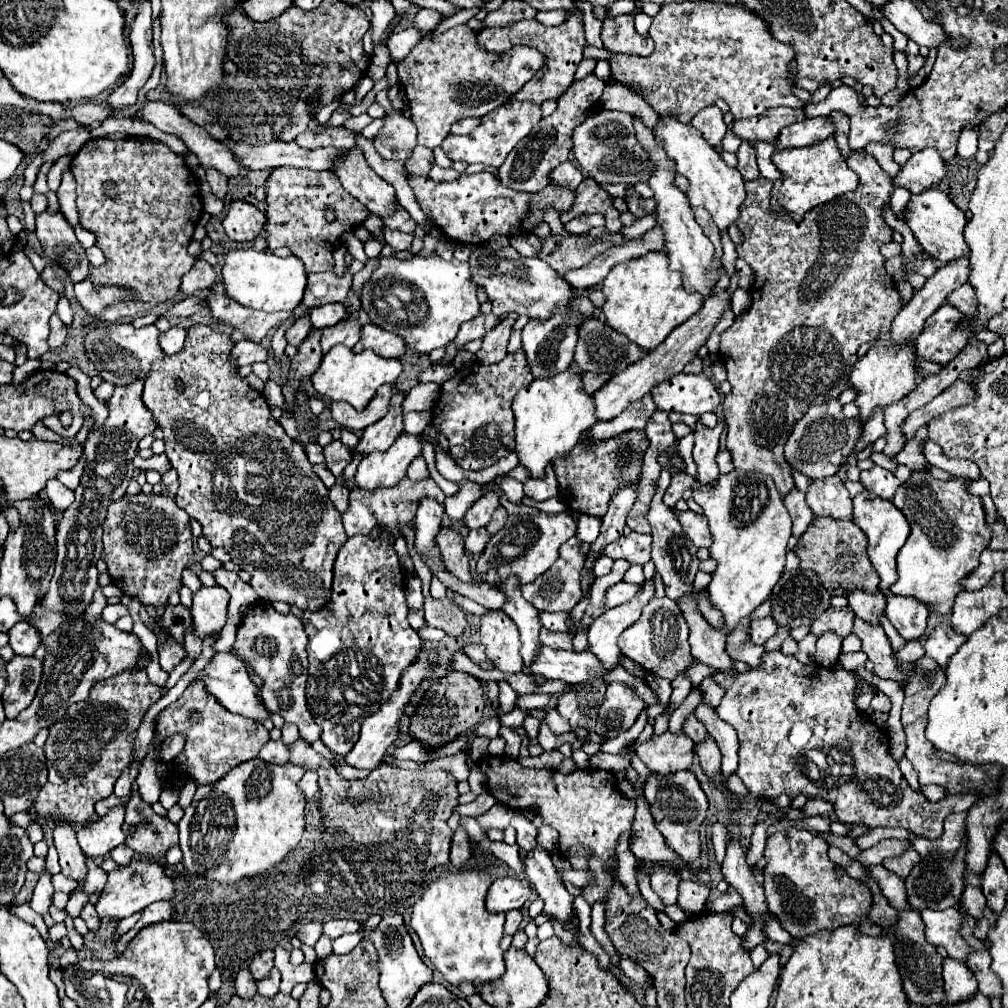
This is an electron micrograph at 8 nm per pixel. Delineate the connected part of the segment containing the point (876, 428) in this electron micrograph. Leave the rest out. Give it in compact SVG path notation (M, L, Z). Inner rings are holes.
M877 411L867 423L867 429L863 429L863 433L861 433L861 437L859 437L859 441L857 441L857 447L855 447L855 451L853 453L849 453L845 459L843 459L843 463L841 463L841 469L861 451L861 449L865 449L869 443L873 443L873 439L879 439L881 435L885 435L885 423L883 423L883 411Z

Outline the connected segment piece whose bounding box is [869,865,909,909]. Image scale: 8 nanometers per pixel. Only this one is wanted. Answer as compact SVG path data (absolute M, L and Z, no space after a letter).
M883 865L869 867L869 871L871 871L873 879L881 885L881 893L889 899L889 903L895 909L907 909L909 907L907 895L905 895L905 883L895 873L891 873L889 869L885 869Z

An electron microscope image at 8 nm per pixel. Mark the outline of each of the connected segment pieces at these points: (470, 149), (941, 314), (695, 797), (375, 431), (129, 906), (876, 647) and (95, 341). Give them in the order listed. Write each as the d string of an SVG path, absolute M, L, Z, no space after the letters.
M513 101L511 105L503 105L491 113L487 113L477 129L467 135L447 135L443 141L443 151L449 155L451 161L465 161L465 163L483 163L491 167L501 167L507 153L531 133L531 129L541 121L541 107L531 105L529 101Z
M941 305L927 321L917 337L915 353L919 359L927 359L933 363L947 365L955 359L955 355L967 343L967 333L957 331L961 321L961 313L955 311L951 305Z
M679 771L671 777L657 777L649 775L643 793L647 797L647 803L651 807L651 815L657 819L657 829L663 833L667 845L675 849L683 861L693 863L701 855L701 839L699 839L699 827L707 813L707 797L695 779L691 771Z
M395 395L391 399L389 413L377 421L375 425L369 425L363 431L363 437L355 447L351 447L351 455L369 455L373 451L385 451L387 447L393 445L393 441L403 433L403 415L401 415L401 403L403 395Z
M135 859L135 861L131 861L131 865L119 867L117 871L109 873L109 881L107 881L99 901L95 903L95 909L99 913L99 919L109 917L113 921L121 921L125 917L131 917L137 911L143 911L153 901L169 901L173 897L173 893L175 893L173 883L165 875L165 871L159 863Z
M859 617L853 621L853 635L861 639L861 649L867 653L869 661L875 665L875 675L881 679L903 681L903 675L897 671L897 665L891 657L891 643L881 625L867 625Z
M111 323L107 327L99 327L85 337L85 349L95 363L97 373L115 385L131 385L131 381L145 379L147 371L155 361L165 357L163 349L159 349L159 329L155 325L147 325L135 329L131 323Z

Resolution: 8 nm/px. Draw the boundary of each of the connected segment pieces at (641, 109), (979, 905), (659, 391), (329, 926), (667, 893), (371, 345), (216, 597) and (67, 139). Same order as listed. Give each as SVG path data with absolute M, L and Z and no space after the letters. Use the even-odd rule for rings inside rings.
M617 81L609 83L605 87L605 93L601 97L601 105L605 109L615 109L615 111L625 111L629 115L637 115L643 117L643 121L648 127L654 127L659 122L659 115L643 101L643 97L629 89L627 85L621 85Z
M969 883L963 891L963 903L967 907L967 911L973 915L973 917L981 918L983 916L983 910L986 905L986 898L981 893L981 887L977 883Z
M675 375L673 379L657 385L653 391L653 401L663 411L703 415L707 411L717 411L721 395L717 387L705 375Z
M331 919L331 921L323 923L323 935L327 935L331 941L345 933L353 933L359 929L361 929L361 925L353 919Z
M655 871L653 879L651 879L651 889L659 895L659 899L663 901L663 905L673 905L677 899L677 885L679 885L679 873L673 871L665 873L665 871Z
M363 325L361 329L361 339L359 343L353 347L353 353L361 353L365 349L375 351L381 357L387 359L399 359L405 353L405 345L401 337L395 337L395 333L389 333L377 325Z
M215 585L211 589L201 587L201 591L193 593L193 633L201 639L219 633L225 625L225 613L227 613L227 601L229 593Z
M79 127L79 129L75 129L75 131L65 131L65 133L61 133L59 137L55 137L53 141L49 141L47 149L41 151L31 162L31 165L27 165L25 185L33 185L33 183L35 183L38 171L43 163L55 163L61 157L75 155L89 139L91 139L89 131L83 131L83 129Z

